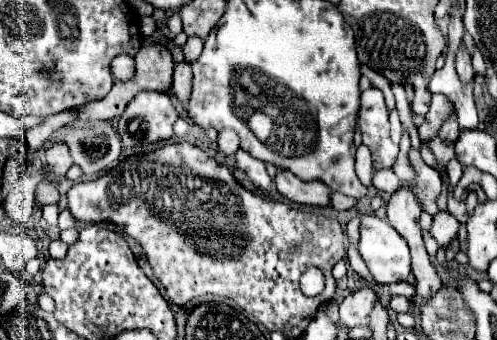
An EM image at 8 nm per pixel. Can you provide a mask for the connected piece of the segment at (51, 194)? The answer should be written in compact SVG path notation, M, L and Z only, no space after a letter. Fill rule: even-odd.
M42 182L42 184L38 186L38 190L36 190L36 198L40 200L40 204L58 204L60 194L58 194L58 190L56 190L54 184Z

